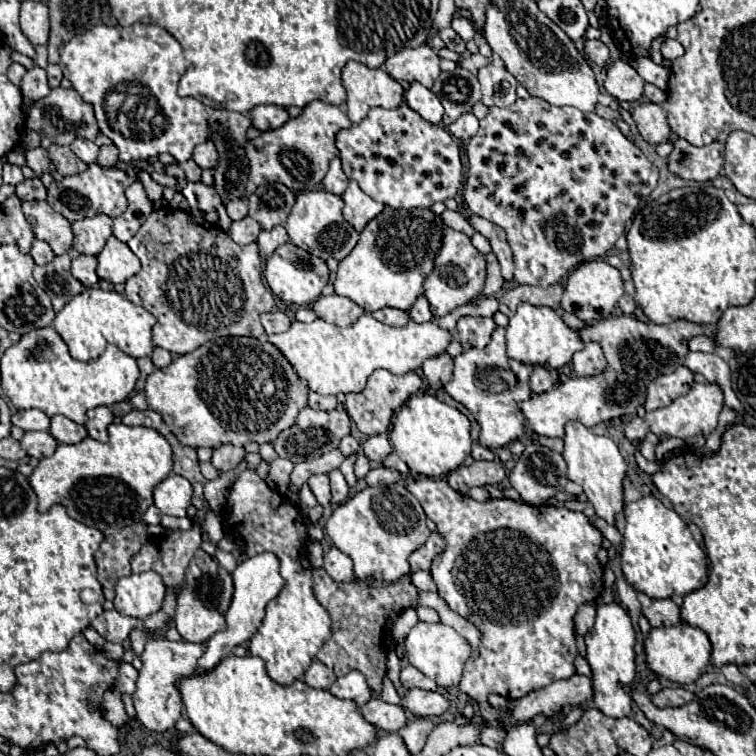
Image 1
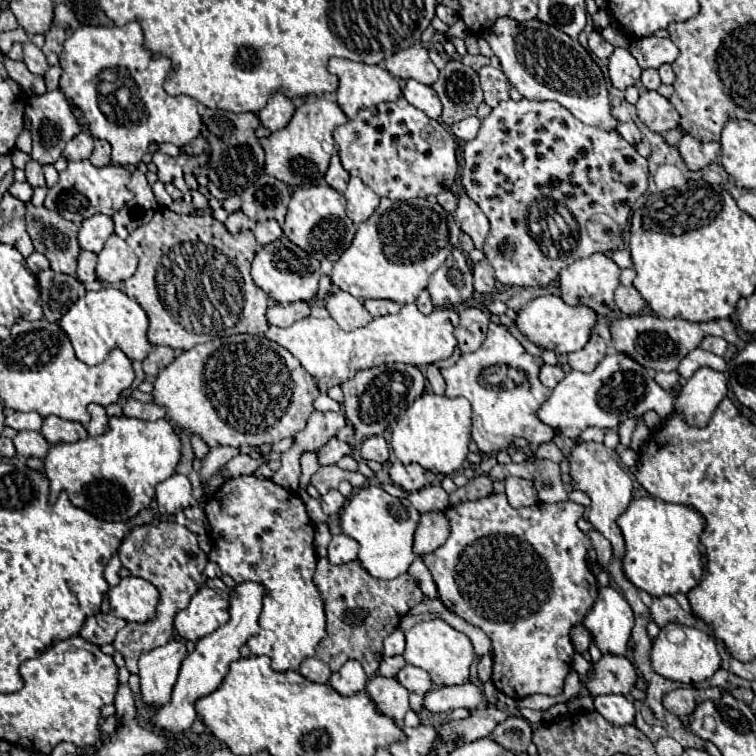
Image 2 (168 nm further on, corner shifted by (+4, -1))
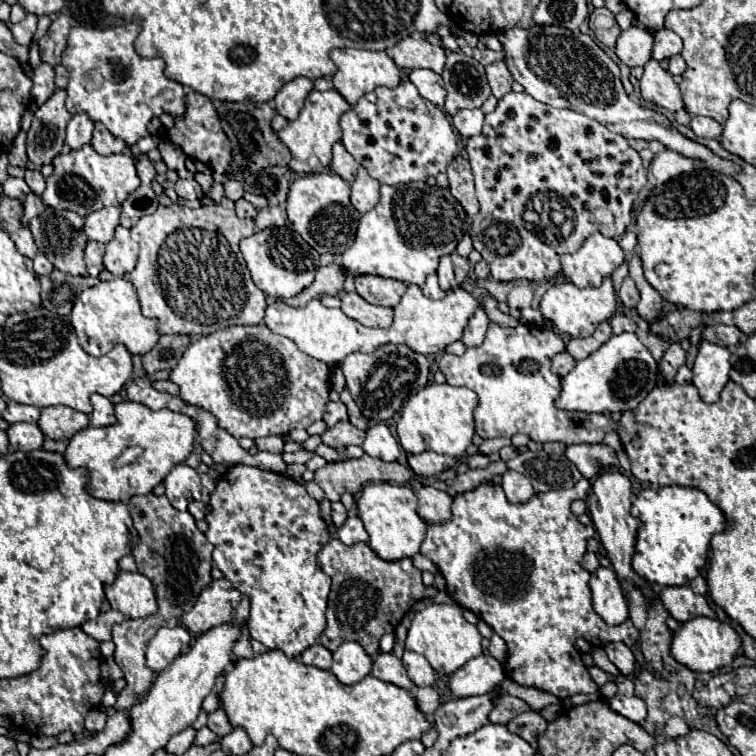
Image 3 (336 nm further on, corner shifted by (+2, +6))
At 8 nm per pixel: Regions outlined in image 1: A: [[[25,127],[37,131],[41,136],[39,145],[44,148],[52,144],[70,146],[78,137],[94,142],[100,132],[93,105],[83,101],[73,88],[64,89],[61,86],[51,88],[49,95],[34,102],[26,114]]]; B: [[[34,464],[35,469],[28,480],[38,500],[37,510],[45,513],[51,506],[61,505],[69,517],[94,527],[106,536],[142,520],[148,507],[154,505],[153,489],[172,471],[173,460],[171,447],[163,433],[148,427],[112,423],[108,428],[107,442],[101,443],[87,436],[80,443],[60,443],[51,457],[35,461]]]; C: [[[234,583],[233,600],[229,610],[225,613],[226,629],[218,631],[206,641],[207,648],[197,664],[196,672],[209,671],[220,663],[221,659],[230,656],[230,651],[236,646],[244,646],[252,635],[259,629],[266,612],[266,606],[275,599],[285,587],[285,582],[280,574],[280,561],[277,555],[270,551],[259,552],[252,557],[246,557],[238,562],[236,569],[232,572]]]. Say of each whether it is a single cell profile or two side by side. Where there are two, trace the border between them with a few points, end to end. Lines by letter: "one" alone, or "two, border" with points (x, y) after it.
A: one
B: one
C: one

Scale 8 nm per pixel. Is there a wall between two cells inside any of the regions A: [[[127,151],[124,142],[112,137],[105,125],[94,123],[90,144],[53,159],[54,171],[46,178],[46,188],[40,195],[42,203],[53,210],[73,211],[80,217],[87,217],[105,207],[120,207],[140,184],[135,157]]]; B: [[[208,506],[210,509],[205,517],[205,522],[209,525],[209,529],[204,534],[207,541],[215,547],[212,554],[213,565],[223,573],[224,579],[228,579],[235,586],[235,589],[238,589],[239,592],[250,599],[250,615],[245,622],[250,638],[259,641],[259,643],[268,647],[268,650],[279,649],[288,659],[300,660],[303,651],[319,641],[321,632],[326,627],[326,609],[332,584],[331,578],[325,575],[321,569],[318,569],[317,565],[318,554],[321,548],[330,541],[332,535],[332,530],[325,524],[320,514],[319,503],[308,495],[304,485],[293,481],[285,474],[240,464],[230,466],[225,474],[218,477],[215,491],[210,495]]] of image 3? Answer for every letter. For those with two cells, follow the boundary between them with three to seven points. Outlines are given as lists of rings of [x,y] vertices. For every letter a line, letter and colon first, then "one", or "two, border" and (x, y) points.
A: two, border (90, 144), (100, 154), (127, 152)
B: one

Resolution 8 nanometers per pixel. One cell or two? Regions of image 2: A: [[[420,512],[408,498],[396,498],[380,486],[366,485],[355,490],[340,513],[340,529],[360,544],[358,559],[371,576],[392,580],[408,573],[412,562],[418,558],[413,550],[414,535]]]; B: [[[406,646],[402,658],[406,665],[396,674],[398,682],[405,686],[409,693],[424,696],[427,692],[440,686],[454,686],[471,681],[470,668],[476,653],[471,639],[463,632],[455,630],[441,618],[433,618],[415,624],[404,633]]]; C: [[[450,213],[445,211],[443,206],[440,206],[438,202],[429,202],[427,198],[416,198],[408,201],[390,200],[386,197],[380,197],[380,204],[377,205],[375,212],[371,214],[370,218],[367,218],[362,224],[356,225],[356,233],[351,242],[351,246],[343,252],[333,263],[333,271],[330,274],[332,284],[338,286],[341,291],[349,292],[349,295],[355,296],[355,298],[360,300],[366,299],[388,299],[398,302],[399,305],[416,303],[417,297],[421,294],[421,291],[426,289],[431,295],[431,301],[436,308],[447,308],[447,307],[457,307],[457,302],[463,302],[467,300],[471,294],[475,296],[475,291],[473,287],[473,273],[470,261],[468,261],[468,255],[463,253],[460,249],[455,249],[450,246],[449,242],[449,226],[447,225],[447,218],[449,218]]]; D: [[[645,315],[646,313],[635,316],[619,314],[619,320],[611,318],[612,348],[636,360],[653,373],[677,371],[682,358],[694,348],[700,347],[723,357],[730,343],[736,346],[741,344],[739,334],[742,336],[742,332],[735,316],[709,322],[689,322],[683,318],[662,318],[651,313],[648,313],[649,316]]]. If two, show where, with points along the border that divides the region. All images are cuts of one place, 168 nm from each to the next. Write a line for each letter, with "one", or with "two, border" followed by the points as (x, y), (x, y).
A: one
B: two, border (406, 665), (412, 664), (421, 667), (435, 685)
C: two, border (454, 249), (429, 277), (426, 288)
D: two, border (730, 342), (720, 336), (708, 335), (700, 343), (700, 346)

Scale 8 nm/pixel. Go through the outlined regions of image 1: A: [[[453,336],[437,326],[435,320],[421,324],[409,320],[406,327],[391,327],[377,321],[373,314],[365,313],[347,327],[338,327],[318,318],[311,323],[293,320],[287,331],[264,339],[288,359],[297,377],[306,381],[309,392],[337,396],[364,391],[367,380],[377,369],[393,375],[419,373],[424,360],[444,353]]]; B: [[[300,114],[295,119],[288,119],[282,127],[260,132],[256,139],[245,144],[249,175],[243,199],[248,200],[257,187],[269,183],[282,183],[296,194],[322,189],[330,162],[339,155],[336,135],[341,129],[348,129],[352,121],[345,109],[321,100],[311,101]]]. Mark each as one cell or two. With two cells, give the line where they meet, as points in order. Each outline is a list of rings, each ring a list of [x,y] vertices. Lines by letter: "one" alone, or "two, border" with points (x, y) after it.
A: one
B: one

